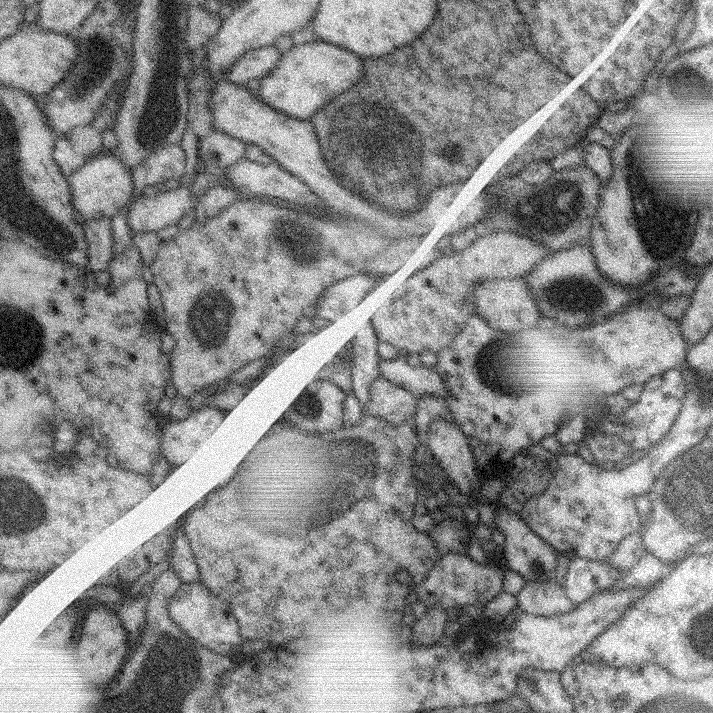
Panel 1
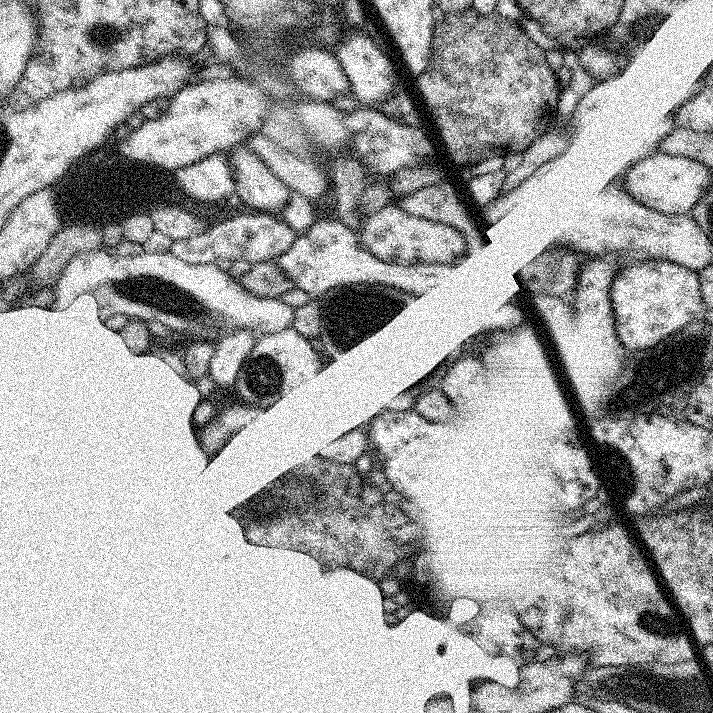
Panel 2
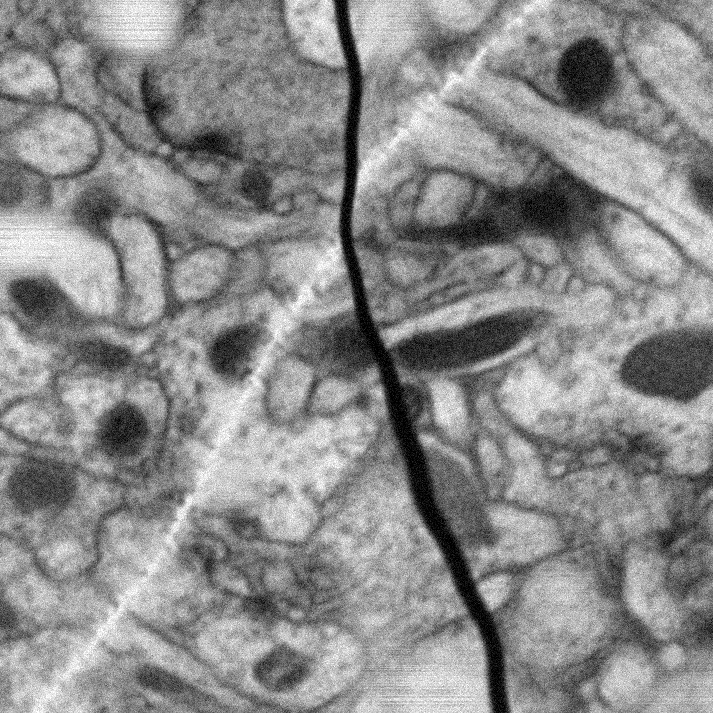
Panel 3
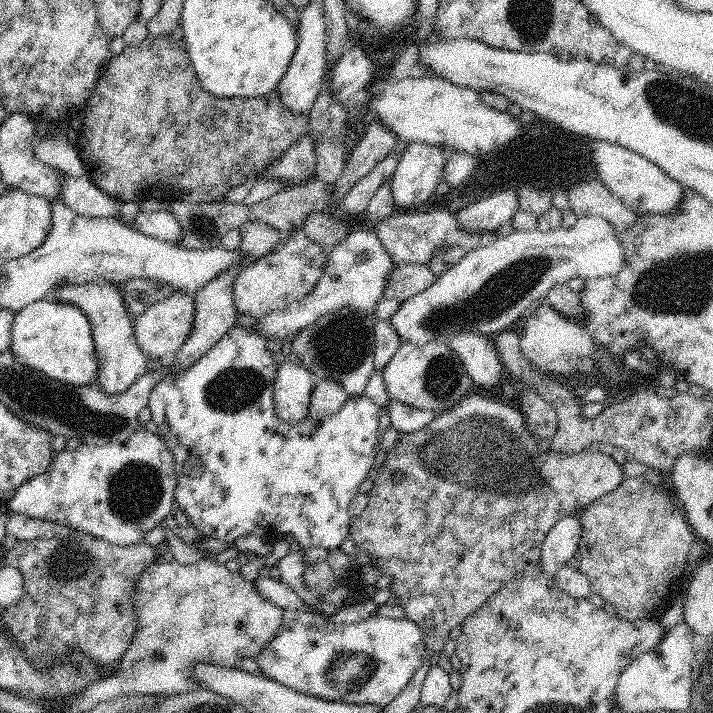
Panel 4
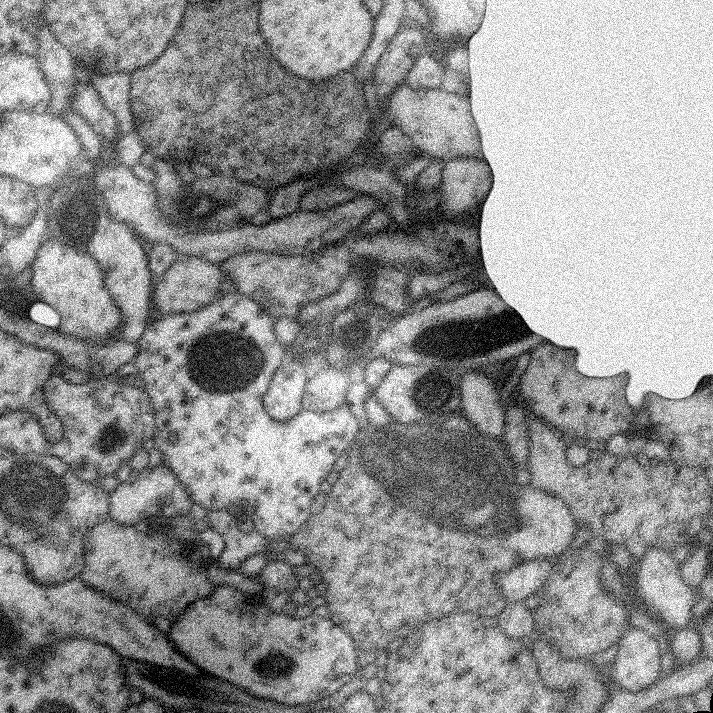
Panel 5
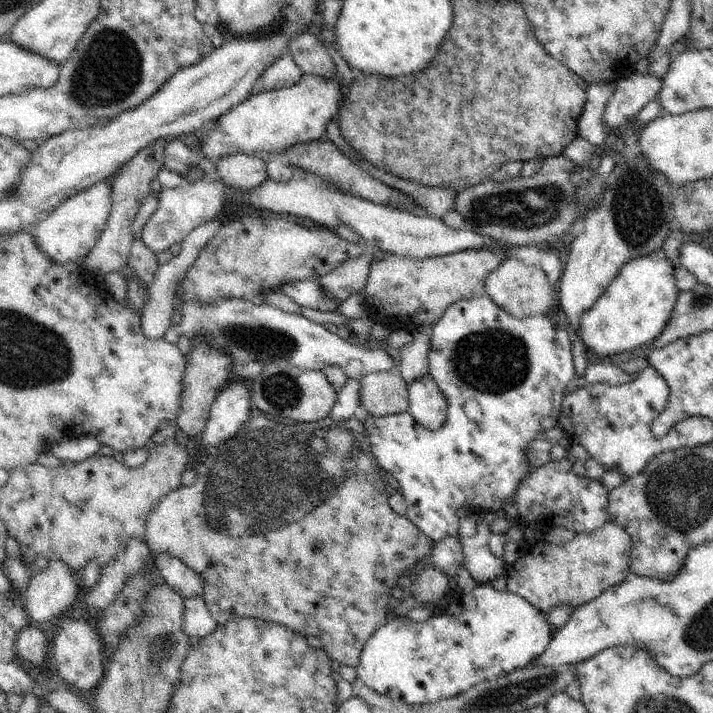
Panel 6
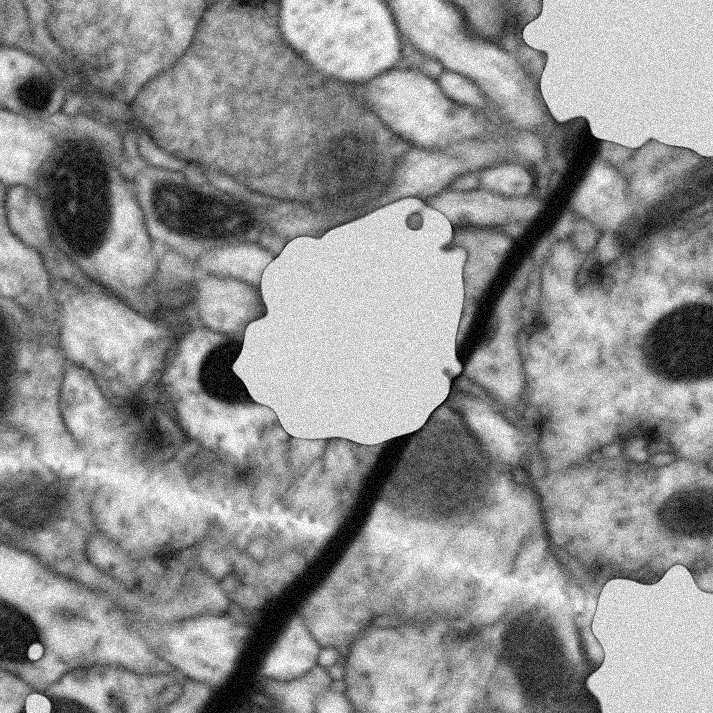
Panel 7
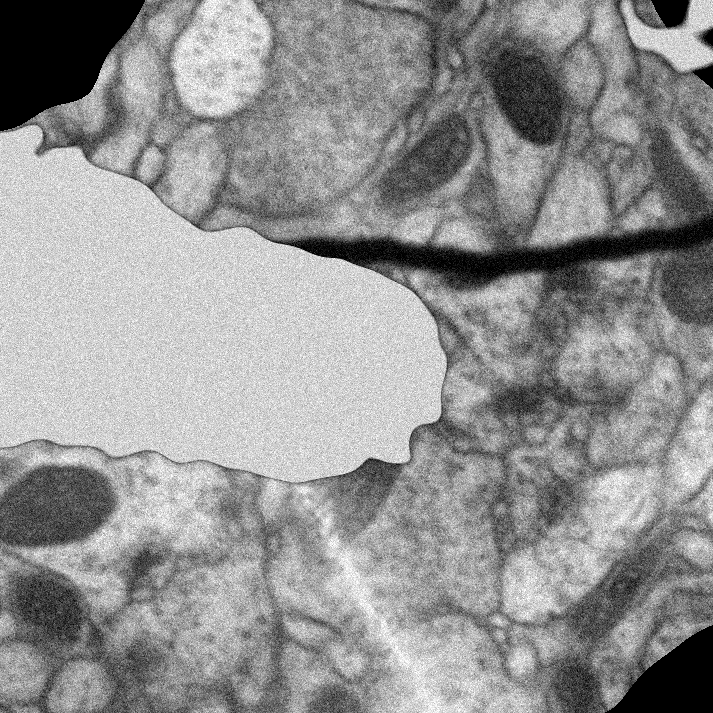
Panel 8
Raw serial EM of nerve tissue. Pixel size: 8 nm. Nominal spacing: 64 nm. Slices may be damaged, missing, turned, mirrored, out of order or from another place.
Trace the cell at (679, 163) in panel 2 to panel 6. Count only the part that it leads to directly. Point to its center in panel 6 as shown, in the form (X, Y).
(698, 146)

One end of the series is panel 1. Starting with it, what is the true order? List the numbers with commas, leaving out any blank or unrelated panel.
1, 7, 8, 6, 5, 3, 4, 2

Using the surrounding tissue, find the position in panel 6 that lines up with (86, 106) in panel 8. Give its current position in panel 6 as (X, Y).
(249, 0)

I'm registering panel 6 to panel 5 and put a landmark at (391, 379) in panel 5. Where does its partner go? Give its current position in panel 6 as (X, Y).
(321, 379)

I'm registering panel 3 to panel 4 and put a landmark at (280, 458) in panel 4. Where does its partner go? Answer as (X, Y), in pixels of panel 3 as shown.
(262, 445)

